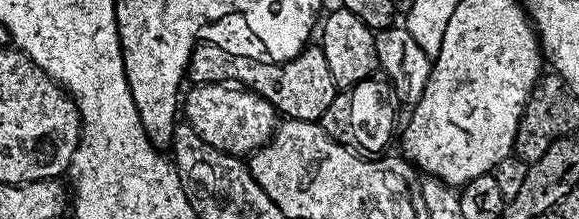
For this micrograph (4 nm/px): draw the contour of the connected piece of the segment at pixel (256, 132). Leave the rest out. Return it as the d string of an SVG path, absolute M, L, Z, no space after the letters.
M198 84L190 89L183 96L184 123L189 124L191 130L195 130L199 138L203 138L203 142L215 146L215 150L245 158L269 143L277 130L277 109L271 106L271 102L267 102L267 98L250 92L248 88L229 84Z

